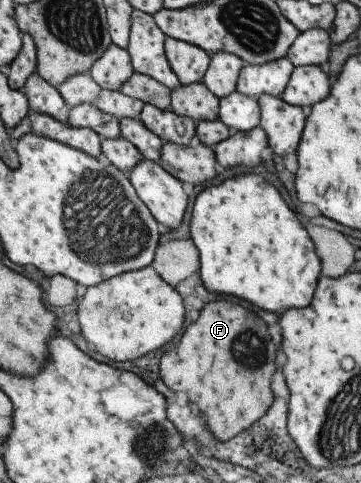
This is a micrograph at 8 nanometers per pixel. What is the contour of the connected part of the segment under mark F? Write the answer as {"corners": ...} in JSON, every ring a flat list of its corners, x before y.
{"corners":[[229,299,207,303,199,319,187,327,175,349,161,357,161,379,173,391,187,391,199,407,212,434,227,440,254,424,274,400,271,379,277,349,267,333,267,323]]}

